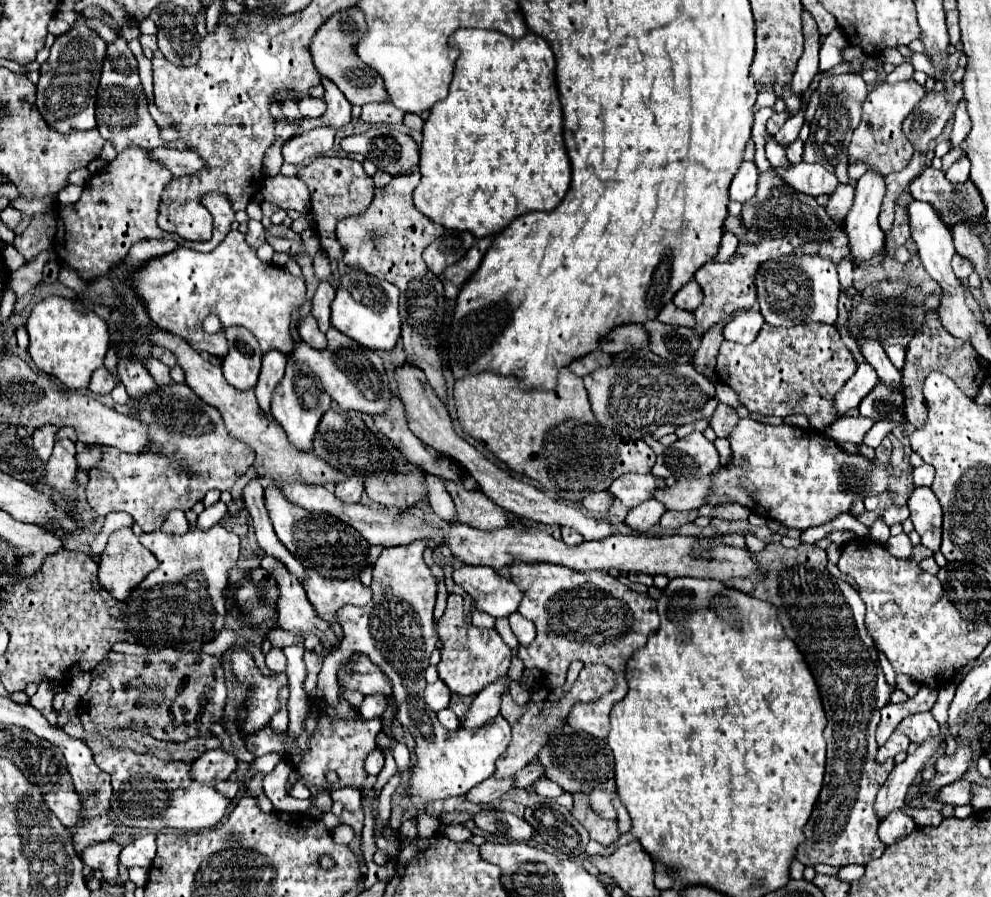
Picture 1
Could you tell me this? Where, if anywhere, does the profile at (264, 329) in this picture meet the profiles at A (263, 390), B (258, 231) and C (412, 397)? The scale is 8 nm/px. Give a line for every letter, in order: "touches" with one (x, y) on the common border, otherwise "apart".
A: touches (274, 349)
B: touches (248, 243)
C: apart

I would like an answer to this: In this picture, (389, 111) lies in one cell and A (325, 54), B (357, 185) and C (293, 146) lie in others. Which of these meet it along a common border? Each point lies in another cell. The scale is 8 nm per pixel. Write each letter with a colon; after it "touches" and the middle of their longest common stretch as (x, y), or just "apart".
A: touches (375, 102)
B: apart
C: apart

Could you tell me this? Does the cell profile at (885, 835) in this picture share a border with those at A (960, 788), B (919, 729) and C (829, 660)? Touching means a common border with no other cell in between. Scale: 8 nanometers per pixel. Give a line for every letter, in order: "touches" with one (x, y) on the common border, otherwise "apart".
A: apart
B: apart
C: touches (878, 835)

